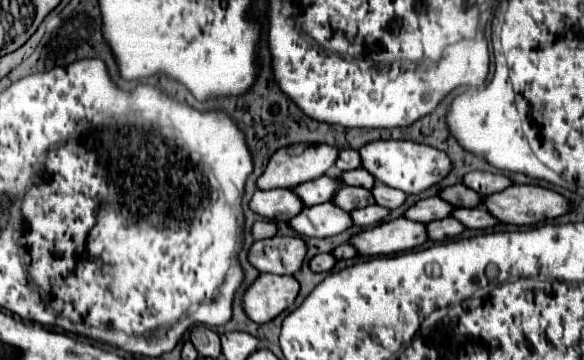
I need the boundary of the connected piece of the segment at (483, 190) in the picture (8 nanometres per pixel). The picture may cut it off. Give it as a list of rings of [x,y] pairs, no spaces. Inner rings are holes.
[[[470,171],[462,177],[462,183],[466,183],[470,189],[480,193],[482,197],[498,193],[506,187],[512,185],[512,181],[504,175],[494,175],[494,173],[484,173],[484,171]]]

